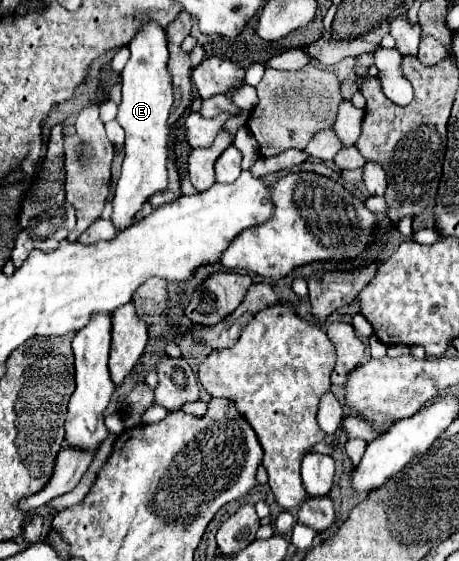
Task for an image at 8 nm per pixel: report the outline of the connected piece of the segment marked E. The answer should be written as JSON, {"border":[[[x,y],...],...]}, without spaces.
{"border":[[[149,22],[129,42],[131,58],[121,72],[123,100],[119,104],[117,122],[125,130],[125,160],[113,198],[113,224],[123,230],[133,224],[133,216],[149,200],[151,194],[167,188],[167,142],[171,128],[167,126],[173,104],[173,88],[167,72],[167,38],[157,22]]]}

